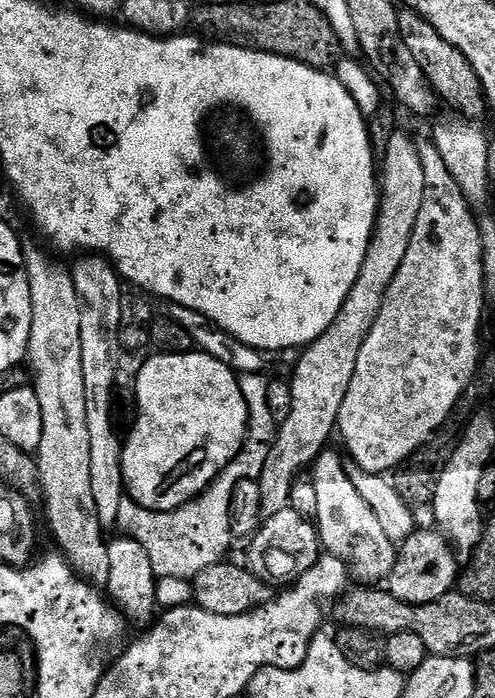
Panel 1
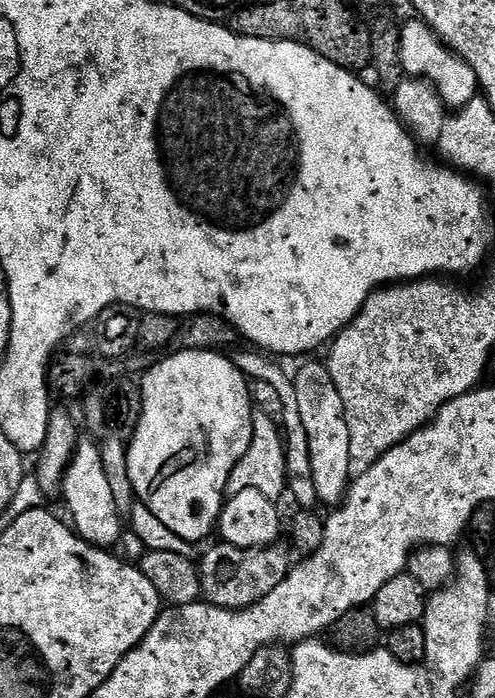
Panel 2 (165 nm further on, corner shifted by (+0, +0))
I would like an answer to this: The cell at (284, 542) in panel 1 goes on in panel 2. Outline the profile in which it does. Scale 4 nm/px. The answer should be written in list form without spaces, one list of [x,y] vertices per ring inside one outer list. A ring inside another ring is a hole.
[[[216,542],[198,560],[203,599],[215,608],[253,608],[259,600],[266,598],[266,594],[270,594],[270,590],[282,586],[294,567],[293,553],[282,545],[277,542],[267,548],[238,548],[233,544]]]

